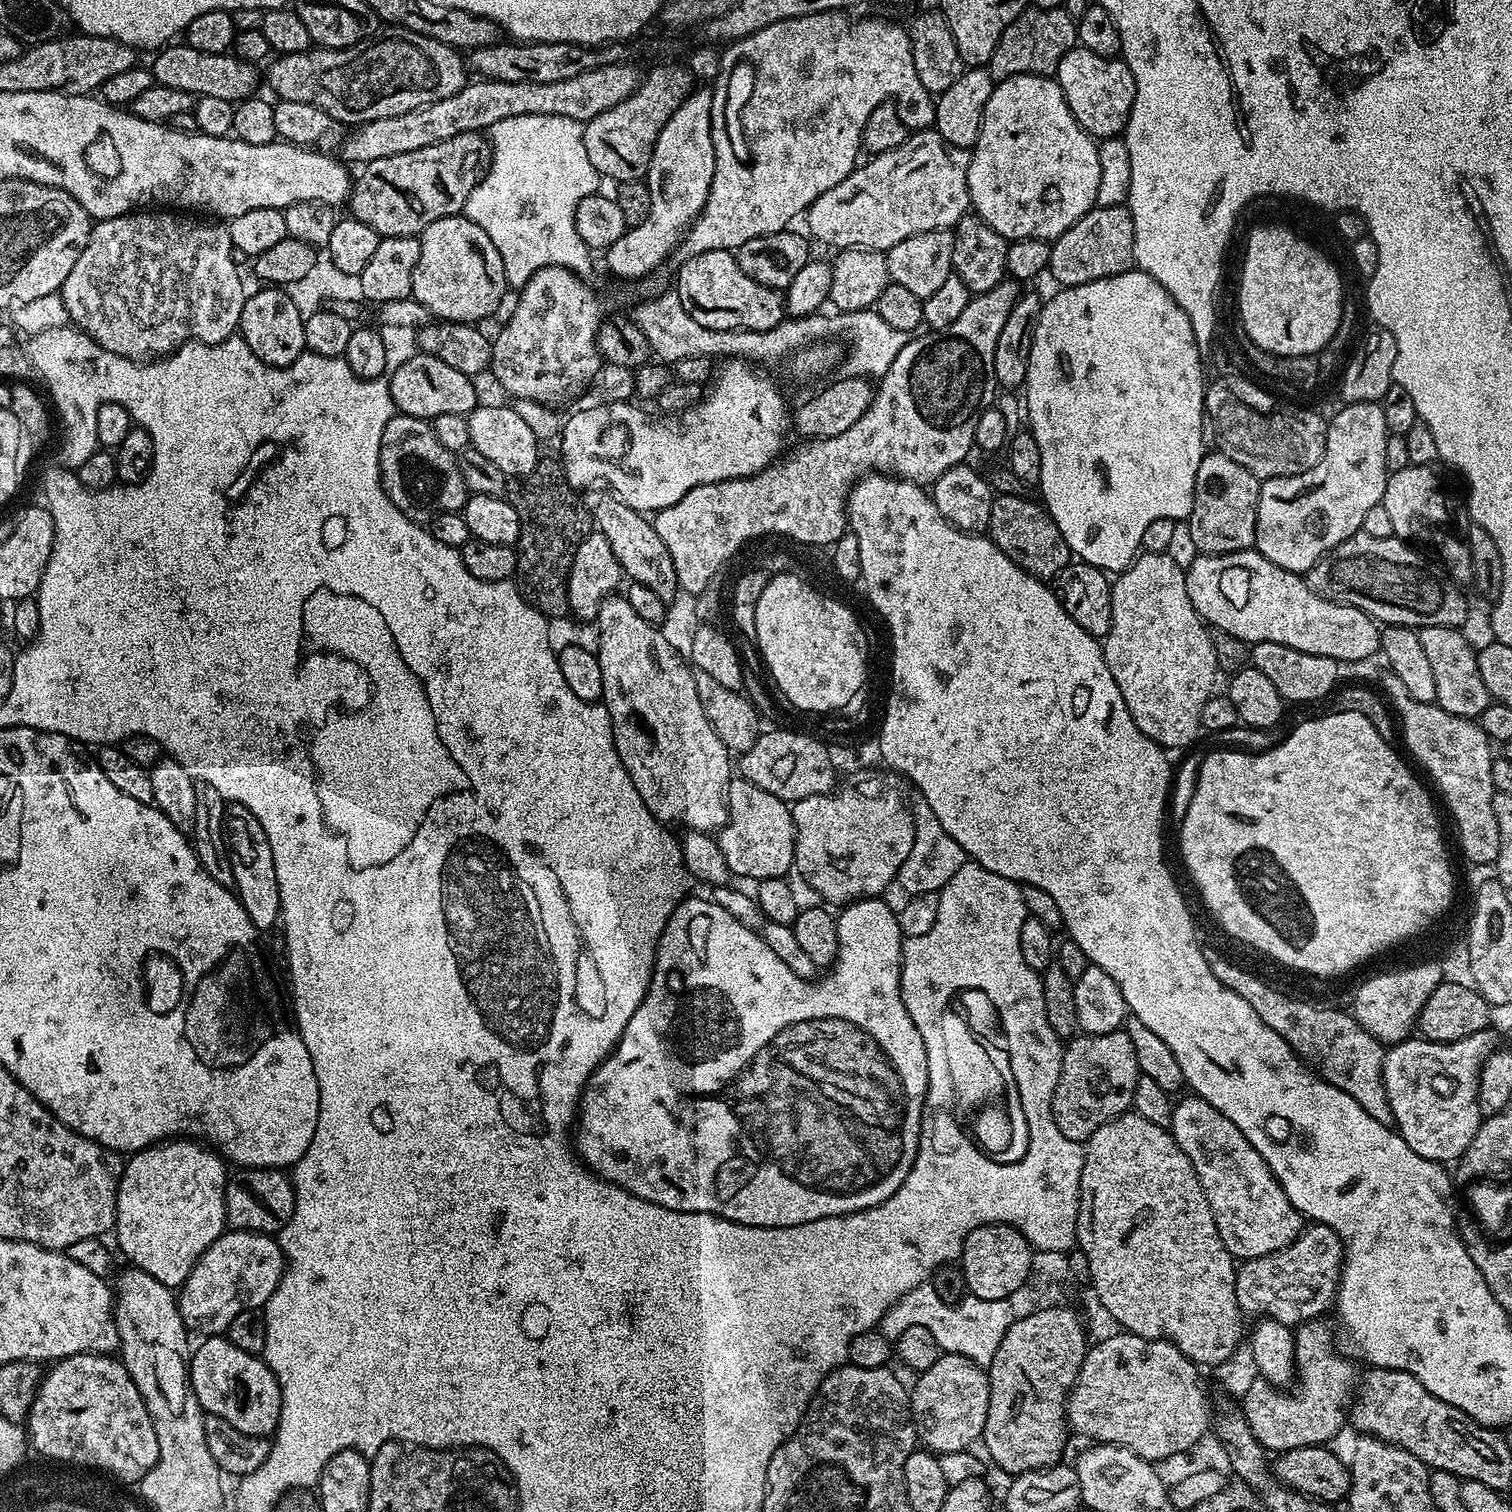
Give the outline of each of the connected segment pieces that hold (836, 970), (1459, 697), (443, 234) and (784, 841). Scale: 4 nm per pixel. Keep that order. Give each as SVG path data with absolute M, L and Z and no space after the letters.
M685 898L681 900L680 905L670 914L666 926L660 935L660 941L656 947L656 967L652 969L652 981L648 987L648 992L644 996L644 1001L634 1010L634 1018L626 1026L620 1041L616 1043L616 1048L608 1057L602 1061L597 1068L592 1071L584 1092L580 1095L580 1107L578 1115L574 1121L574 1148L581 1161L587 1164L597 1176L618 1185L622 1190L642 1198L646 1202L654 1202L658 1206L666 1206L670 1210L679 1212L705 1212L720 1216L723 1220L729 1220L735 1224L745 1224L755 1228L785 1228L786 1226L798 1226L806 1222L814 1222L818 1218L827 1216L845 1216L848 1212L861 1212L867 1208L878 1206L902 1186L906 1174L914 1166L914 1158L918 1154L918 1138L920 1137L920 1124L922 1123L922 1110L924 1109L924 1095L928 1093L928 1063L926 1062L925 1046L922 1042L922 1036L918 1034L918 1026L914 1026L914 1018L906 1010L902 1002L900 993L900 949L902 947L902 937L900 935L900 924L896 920L894 908L884 901L884 898L869 898L867 900L855 900L853 904L843 905L842 914L835 917L837 924L838 952L836 961L832 964L830 970L825 971L824 977L811 980L803 980L770 946L766 946L764 937L757 929L742 926L738 918L733 918L722 910L711 898L704 900L692 900Z
M1426 626L1419 629L1422 651L1434 673L1434 690L1436 703L1442 710L1454 714L1458 718L1476 720L1493 703L1492 695L1486 690L1486 682L1482 682L1482 674L1478 674L1477 649L1463 636L1460 628L1446 626Z
M447 216L438 218L438 222L430 222L424 231L419 233L420 253L418 254L418 266L414 266L414 286L411 299L422 302L426 310L437 321L455 322L457 324L475 325L476 320L484 320L492 316L500 308L504 300L504 292L509 291L506 270L502 266L502 254L498 254L498 246L490 242L490 234L482 230L469 220L467 216Z
M743 778L729 783L726 803L728 820L719 829L718 839L729 873L733 877L745 876L751 882L787 877L796 863L796 831L791 807Z

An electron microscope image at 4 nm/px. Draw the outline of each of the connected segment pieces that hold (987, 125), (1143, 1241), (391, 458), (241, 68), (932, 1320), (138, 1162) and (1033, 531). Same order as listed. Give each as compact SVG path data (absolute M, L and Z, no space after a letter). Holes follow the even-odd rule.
M1011 76L999 81L990 94L990 102L986 102L986 110L982 118L980 133L970 152L968 162L968 198L975 215L982 217L997 234L1011 242L1013 240L1057 240L1078 218L1082 218L1092 208L1097 207L1096 195L1098 194L1098 150L1097 141L1086 129L1076 121L1066 98L1062 94L1059 82L1046 76Z
M1129 1110L1124 1115L1098 1126L1098 1130L1094 1130L1094 1134L1084 1144L1076 1244L1085 1252L1090 1266L1091 1290L1096 1291L1101 1306L1120 1323L1119 1327L1123 1331L1152 1340L1152 1334L1158 1334L1162 1330L1154 1318L1156 1314L1166 1314L1166 1308L1232 1308L1232 1320L1234 1320L1234 1308L1240 1308L1236 1301L1237 1265L1218 1234L1218 1226L1214 1222L1210 1202L1206 1202L1206 1194L1198 1182L1198 1174L1194 1170L1192 1159L1181 1150L1169 1129L1154 1126L1154 1122L1146 1122L1146 1118L1139 1116L1135 1110Z
M403 414L392 416L382 430L380 480L384 483L390 502L394 502L394 506L398 506L406 518L421 526L431 525L432 520L442 514L460 512L470 495L467 484L463 481L462 470L459 469L457 453L446 450L446 446L438 442L438 436L434 434L429 421Z
M176 42L165 46L155 53L150 63L153 81L162 86L174 86L174 90L186 90L193 98L222 98L231 102L248 99L257 91L257 65L248 64L235 54L202 54L194 50L187 42ZM180 43L180 44L176 44ZM176 44L176 45L175 45ZM173 47L173 48L172 48Z
M925 1282L892 1304L881 1320L880 1331L894 1342L907 1327L923 1326L933 1335L943 1353L962 1355L986 1368L997 1353L1006 1330L1016 1319L1011 1304L1009 1299L982 1299L971 1294L965 1295L956 1304L946 1303L937 1296L931 1283Z
M191 1138L166 1140L127 1157L124 1173L120 1175L120 1188L116 1191L114 1237L131 1267L140 1268L173 1290L186 1282L190 1270L194 1270L205 1250L226 1231L224 1167L226 1161L219 1152Z
M997 495L992 501L987 535L1023 572L1045 582L1051 581L1070 562L1070 553L1058 526L1043 503L1009 495Z

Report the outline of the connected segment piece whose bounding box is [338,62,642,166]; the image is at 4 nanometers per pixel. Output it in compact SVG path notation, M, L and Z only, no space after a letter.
M632 62L606 65L565 81L545 84L476 78L458 90L458 94L450 94L450 98L442 98L418 110L406 110L406 114L394 114L394 118L378 118L353 127L352 136L343 137L344 145L338 156L349 165L363 166L378 158L390 158L390 154L410 154L410 150L422 150L422 146L446 142L446 138L458 134L483 133L502 122L502 118L518 114L554 114L587 122L598 118L598 114L606 114L606 110L634 94L642 79L642 72L635 67L637 65Z

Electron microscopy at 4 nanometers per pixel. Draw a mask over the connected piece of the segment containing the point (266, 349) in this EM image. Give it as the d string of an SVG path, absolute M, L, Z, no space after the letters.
M280 286L261 287L260 292L245 299L238 332L256 357L271 368L289 368L306 351L304 319Z

